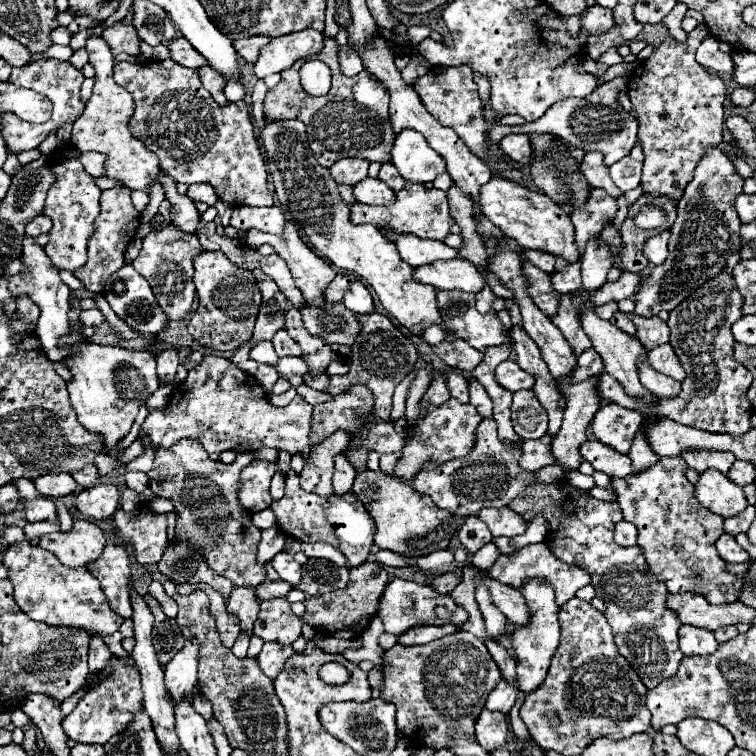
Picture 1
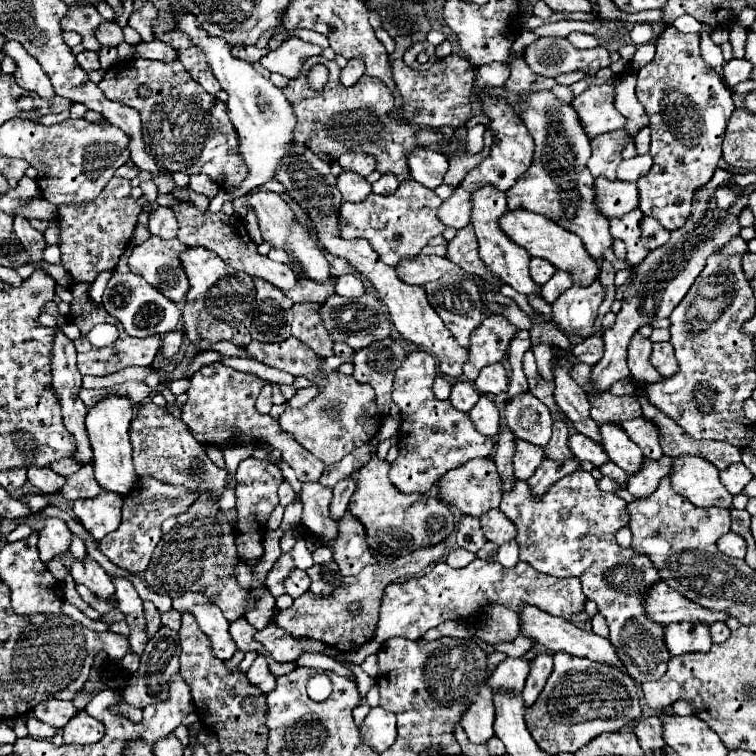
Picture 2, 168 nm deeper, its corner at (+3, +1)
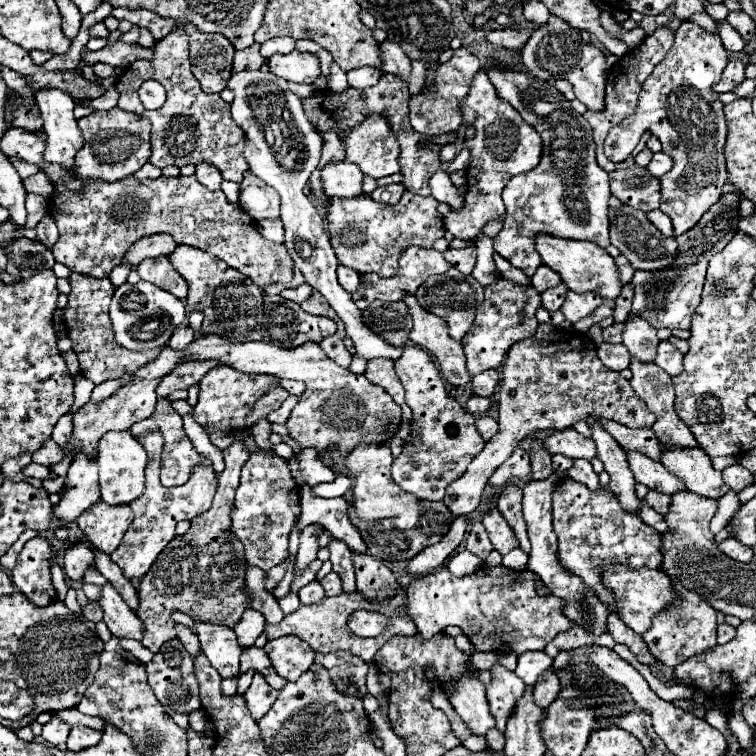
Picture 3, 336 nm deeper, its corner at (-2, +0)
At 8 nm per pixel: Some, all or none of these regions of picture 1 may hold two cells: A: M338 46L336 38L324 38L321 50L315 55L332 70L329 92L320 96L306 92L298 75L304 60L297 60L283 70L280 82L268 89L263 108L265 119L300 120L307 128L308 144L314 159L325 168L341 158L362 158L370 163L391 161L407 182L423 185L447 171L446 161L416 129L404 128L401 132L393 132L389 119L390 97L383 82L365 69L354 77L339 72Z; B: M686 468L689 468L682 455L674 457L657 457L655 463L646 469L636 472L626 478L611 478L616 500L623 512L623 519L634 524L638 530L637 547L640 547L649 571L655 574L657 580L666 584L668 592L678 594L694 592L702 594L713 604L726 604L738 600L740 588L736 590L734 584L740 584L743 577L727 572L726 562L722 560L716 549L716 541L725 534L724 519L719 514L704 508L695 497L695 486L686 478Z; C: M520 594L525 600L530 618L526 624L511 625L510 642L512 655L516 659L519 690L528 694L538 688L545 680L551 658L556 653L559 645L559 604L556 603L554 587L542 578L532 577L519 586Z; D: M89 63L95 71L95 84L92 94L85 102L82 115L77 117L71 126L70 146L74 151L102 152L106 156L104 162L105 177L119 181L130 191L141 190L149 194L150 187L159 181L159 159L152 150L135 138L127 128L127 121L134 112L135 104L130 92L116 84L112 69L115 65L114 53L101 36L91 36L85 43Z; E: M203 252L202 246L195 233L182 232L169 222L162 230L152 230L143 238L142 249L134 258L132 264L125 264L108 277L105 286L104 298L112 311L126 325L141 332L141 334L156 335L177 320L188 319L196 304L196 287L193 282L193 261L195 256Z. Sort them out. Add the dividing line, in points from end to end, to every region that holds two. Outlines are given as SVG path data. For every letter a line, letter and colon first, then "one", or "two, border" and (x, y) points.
A: two, border (395, 133), (390, 145), (391, 160)
B: one
C: one
D: one
E: two, border (131, 264), (151, 287), (158, 307), (169, 323)

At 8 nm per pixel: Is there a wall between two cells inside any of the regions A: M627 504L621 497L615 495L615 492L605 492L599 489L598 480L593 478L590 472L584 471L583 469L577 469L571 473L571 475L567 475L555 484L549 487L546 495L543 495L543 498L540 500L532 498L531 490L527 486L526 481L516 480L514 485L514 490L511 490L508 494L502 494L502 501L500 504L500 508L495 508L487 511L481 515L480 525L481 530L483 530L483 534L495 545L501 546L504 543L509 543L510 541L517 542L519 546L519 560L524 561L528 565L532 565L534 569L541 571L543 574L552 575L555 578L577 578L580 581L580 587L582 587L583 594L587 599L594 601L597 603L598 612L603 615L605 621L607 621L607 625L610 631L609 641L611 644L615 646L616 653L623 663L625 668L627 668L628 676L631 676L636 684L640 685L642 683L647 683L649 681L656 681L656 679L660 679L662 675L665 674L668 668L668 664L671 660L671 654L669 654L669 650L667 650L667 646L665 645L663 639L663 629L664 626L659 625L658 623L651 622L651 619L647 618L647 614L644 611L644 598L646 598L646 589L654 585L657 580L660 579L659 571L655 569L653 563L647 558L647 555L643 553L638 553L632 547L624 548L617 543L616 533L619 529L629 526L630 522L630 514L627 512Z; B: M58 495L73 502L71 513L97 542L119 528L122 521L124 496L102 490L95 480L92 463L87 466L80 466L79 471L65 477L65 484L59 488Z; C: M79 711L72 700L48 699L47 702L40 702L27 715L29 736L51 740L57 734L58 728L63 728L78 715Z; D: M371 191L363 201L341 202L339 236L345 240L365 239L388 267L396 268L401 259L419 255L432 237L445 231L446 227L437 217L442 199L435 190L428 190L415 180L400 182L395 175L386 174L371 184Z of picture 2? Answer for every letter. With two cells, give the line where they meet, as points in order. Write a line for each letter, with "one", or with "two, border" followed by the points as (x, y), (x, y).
A: two, border (500, 508), (515, 528), (514, 540)
B: two, border (102, 491), (90, 498), (79, 498), (73, 502)
C: two, border (29, 715), (35, 716), (57, 728)
D: two, border (400, 182), (390, 194), (372, 194)

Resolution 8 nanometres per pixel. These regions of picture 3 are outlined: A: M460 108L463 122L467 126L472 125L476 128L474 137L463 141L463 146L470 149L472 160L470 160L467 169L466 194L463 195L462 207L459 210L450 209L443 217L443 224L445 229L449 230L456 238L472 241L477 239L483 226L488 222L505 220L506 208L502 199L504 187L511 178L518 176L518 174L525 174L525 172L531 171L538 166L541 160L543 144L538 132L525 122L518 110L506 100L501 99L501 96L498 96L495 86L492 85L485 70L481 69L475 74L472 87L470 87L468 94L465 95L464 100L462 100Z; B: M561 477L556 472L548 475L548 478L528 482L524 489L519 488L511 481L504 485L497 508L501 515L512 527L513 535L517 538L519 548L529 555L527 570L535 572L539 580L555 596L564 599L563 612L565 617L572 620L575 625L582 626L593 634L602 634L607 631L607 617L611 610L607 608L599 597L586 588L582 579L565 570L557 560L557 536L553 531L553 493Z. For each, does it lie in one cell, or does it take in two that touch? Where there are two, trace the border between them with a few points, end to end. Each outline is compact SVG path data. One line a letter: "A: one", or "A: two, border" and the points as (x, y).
A: one
B: two, border (523, 489), (522, 516), (526, 524), (526, 534), (530, 543), (529, 554)

